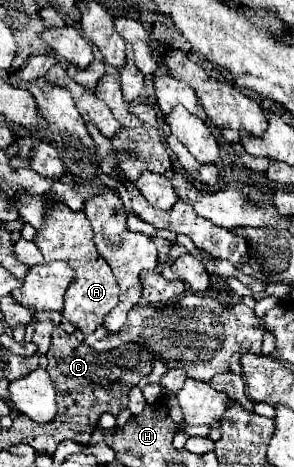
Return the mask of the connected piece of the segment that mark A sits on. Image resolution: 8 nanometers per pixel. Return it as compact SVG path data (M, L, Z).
M53 203L53 207L43 217L43 227L37 231L33 243L43 253L45 263L65 261L75 269L77 279L71 283L71 287L65 293L65 311L63 311L63 315L77 329L81 329L85 335L93 333L99 325L103 325L105 315L117 305L119 287L117 287L115 275L111 273L109 263L99 255L99 251L93 243L93 231L91 231L89 219L83 213L83 209L73 211L65 203Z

